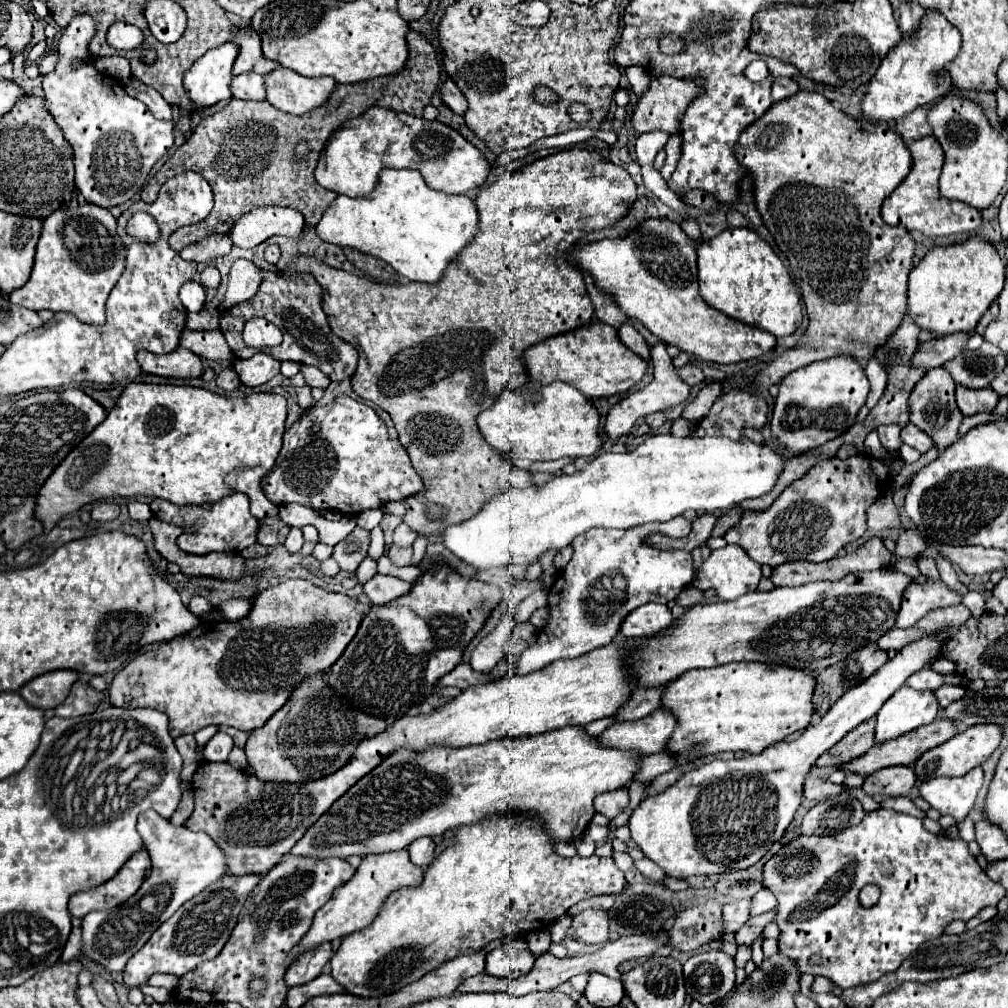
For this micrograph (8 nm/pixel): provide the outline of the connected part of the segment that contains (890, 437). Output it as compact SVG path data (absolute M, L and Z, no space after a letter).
M882 425L878 427L878 435L880 435L880 443L886 451L890 453L896 453L902 445L902 439L900 439L900 429L894 427L894 425Z

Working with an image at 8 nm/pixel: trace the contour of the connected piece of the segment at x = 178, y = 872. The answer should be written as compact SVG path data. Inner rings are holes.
M146 811L138 819L138 831L146 843L152 859L152 869L140 891L126 903L108 911L94 911L82 919L84 951L90 959L104 965L108 971L122 971L136 951L142 949L146 939L164 923L180 905L202 893L208 885L216 883L228 873L226 855L204 831L190 831L174 827L154 811Z

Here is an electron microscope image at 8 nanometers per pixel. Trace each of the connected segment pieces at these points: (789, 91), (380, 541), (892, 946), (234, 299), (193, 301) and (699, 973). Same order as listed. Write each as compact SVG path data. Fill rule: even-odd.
M778 77L776 83L772 83L772 101L778 103L782 99L788 99L792 95L796 95L800 91L798 83L794 79L788 79L788 77Z
M376 527L376 529L370 531L370 535L372 535L372 541L370 541L368 553L370 553L370 557L378 559L384 553L384 533L382 533L380 527Z
M876 809L872 813L866 813L862 823L856 825L856 827L848 827L846 831L842 831L840 835L836 837L798 837L796 841L784 845L766 865L764 865L764 887L770 889L776 897L778 897L778 905L776 905L776 911L778 911L778 925L780 925L780 951L792 959L798 961L800 965L800 971L802 973L812 973L812 975L822 975L822 977L828 977L832 979L840 989L850 989L850 987L858 987L858 985L866 985L866 983L872 983L872 981L878 981L882 975L890 973L890 971L896 971L902 963L902 959L906 959L906 955L914 953L918 949L918 945L922 945L924 941L930 941L930 939L936 939L942 935L944 927L956 919L960 921L968 921L972 919L974 915L978 915L978 911L986 905L998 905L998 901L1006 895L1004 887L990 881L984 873L984 869L976 863L976 857L968 851L968 843L962 841L962 839L950 839L946 835L934 835L930 831L924 829L922 825L922 819L918 817L912 817L912 815L906 815L906 813L898 813L898 811L892 811L892 809ZM868 883L874 883L882 889L882 895L878 899L878 903L870 909L864 909L860 907L858 903L858 893L864 885ZM812 957L818 957L820 961L814 965L812 963Z
M246 259L234 261L230 269L230 281L228 281L228 291L226 291L226 301L224 301L226 309L252 299L258 291L260 281L262 281L262 275L252 261Z
M188 281L180 289L180 301L188 311L200 311L206 303L206 291L198 281Z
M716 949L708 953L692 955L684 963L684 979L688 995L704 1005L720 1001L734 989L736 983L734 959Z

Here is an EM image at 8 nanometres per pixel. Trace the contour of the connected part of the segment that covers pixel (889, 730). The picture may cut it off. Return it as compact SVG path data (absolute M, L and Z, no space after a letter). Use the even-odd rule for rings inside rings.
M900 687L876 715L876 745L930 725L938 715L938 701L932 691Z

